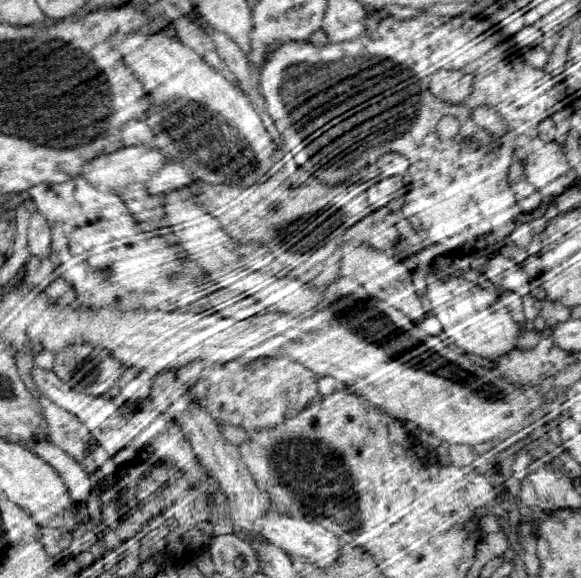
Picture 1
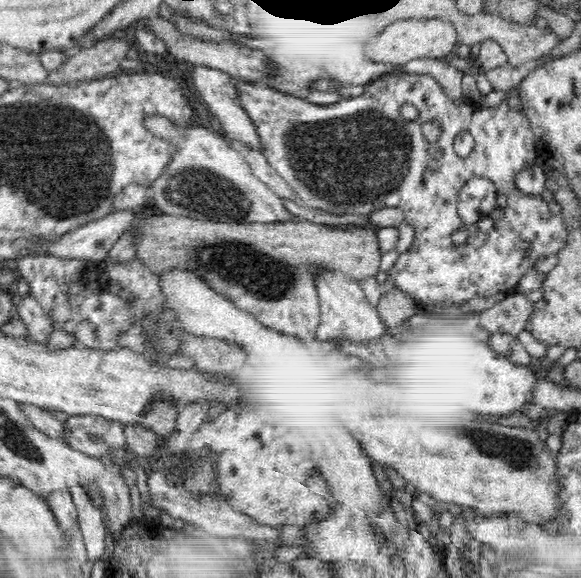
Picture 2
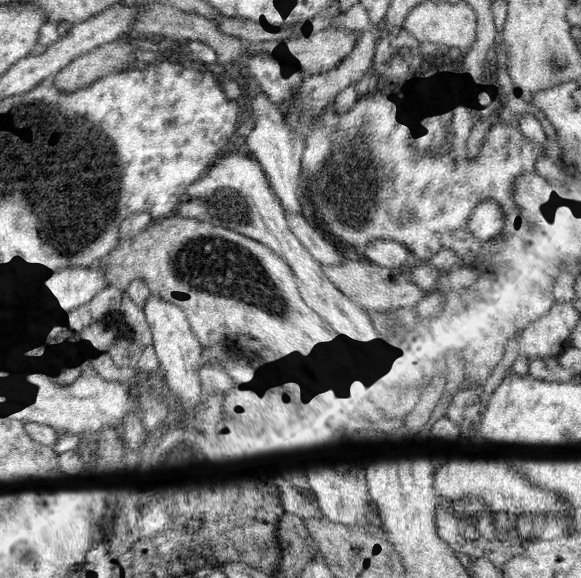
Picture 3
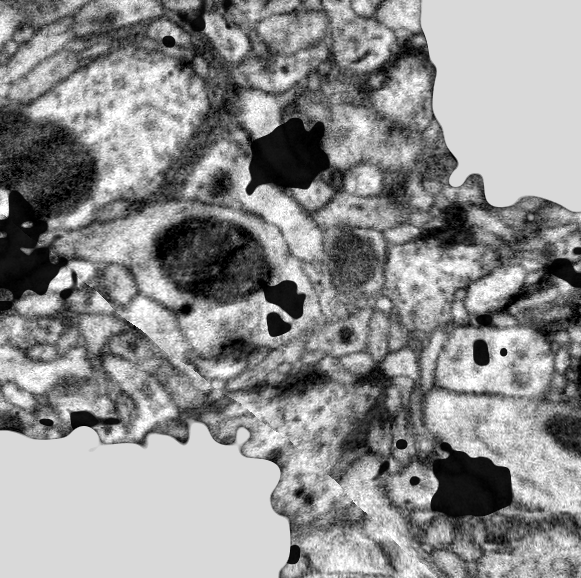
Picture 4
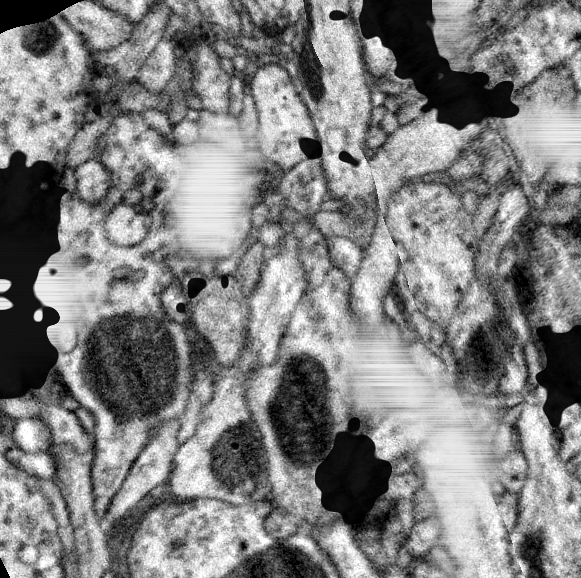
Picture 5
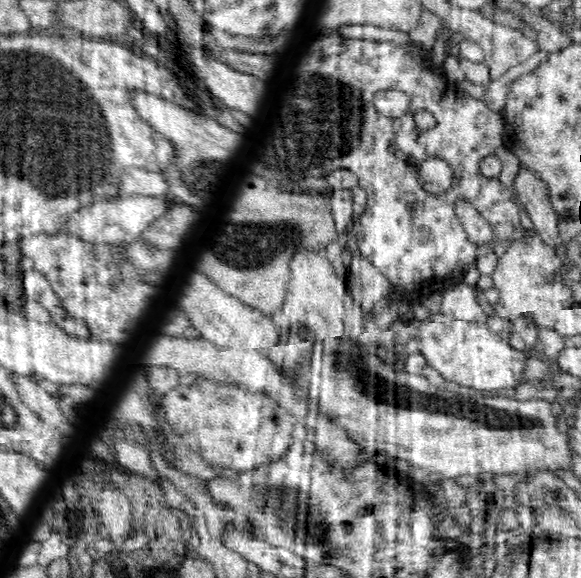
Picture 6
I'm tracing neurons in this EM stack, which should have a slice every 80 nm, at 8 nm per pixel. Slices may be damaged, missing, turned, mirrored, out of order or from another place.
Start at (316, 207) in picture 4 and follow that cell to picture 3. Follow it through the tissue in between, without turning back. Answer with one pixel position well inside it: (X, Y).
(320, 250)

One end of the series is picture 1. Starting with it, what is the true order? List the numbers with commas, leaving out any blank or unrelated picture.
1, 6, 2, 5, 3, 4

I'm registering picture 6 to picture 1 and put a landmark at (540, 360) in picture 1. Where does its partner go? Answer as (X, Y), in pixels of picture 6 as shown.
(541, 385)

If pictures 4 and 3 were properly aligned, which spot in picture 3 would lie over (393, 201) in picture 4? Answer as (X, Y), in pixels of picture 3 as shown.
(427, 267)

